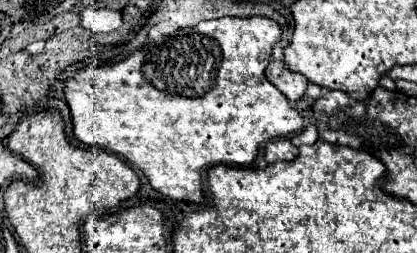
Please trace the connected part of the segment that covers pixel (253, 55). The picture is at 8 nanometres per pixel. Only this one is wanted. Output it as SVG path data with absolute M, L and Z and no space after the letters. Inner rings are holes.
M262 16L204 20L192 28L180 28L174 36L166 36L164 42L146 42L122 62L82 68L66 80L74 136L88 146L100 146L126 158L146 174L150 186L162 196L202 202L202 168L216 164L246 166L256 158L260 144L302 130L300 112L264 76L272 46L280 40L280 34L278 22Z

